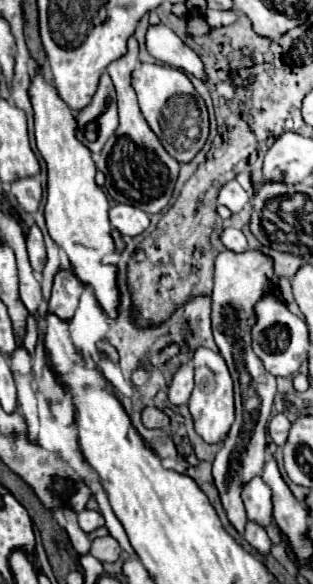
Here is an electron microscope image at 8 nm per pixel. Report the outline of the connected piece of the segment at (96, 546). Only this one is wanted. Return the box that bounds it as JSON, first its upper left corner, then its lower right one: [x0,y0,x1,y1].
[91,536,121,562]

